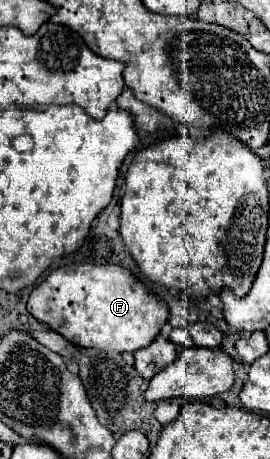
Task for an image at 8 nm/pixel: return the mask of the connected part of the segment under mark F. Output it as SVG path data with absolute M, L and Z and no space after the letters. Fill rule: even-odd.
M74 263L52 271L28 297L28 311L74 345L102 351L138 351L150 345L168 321L168 305L120 265Z

